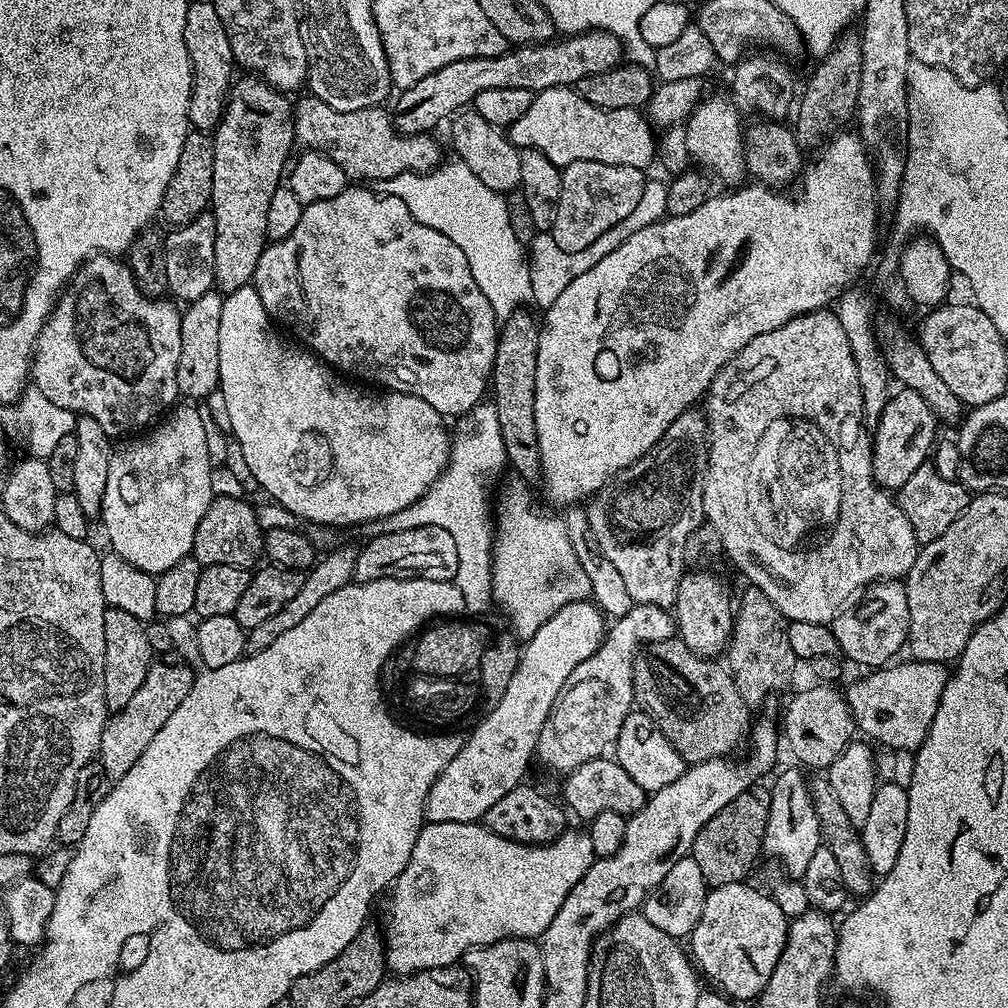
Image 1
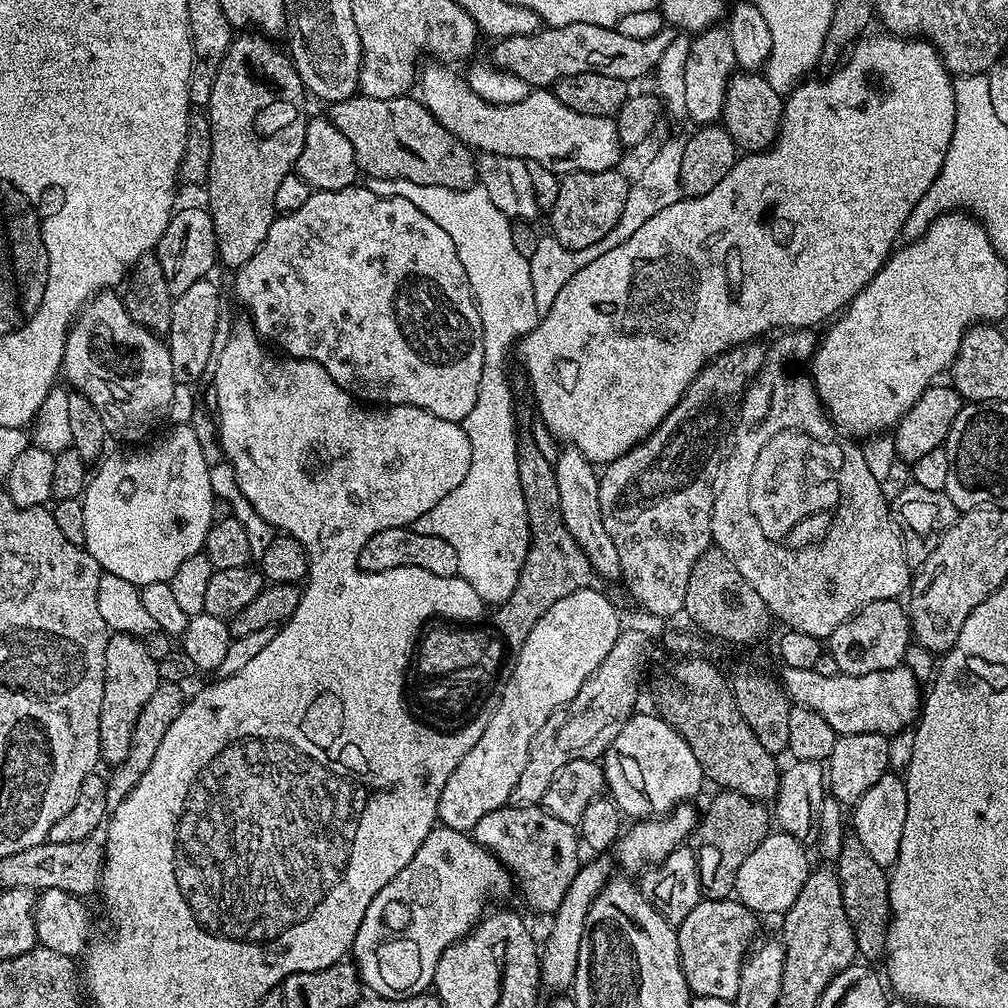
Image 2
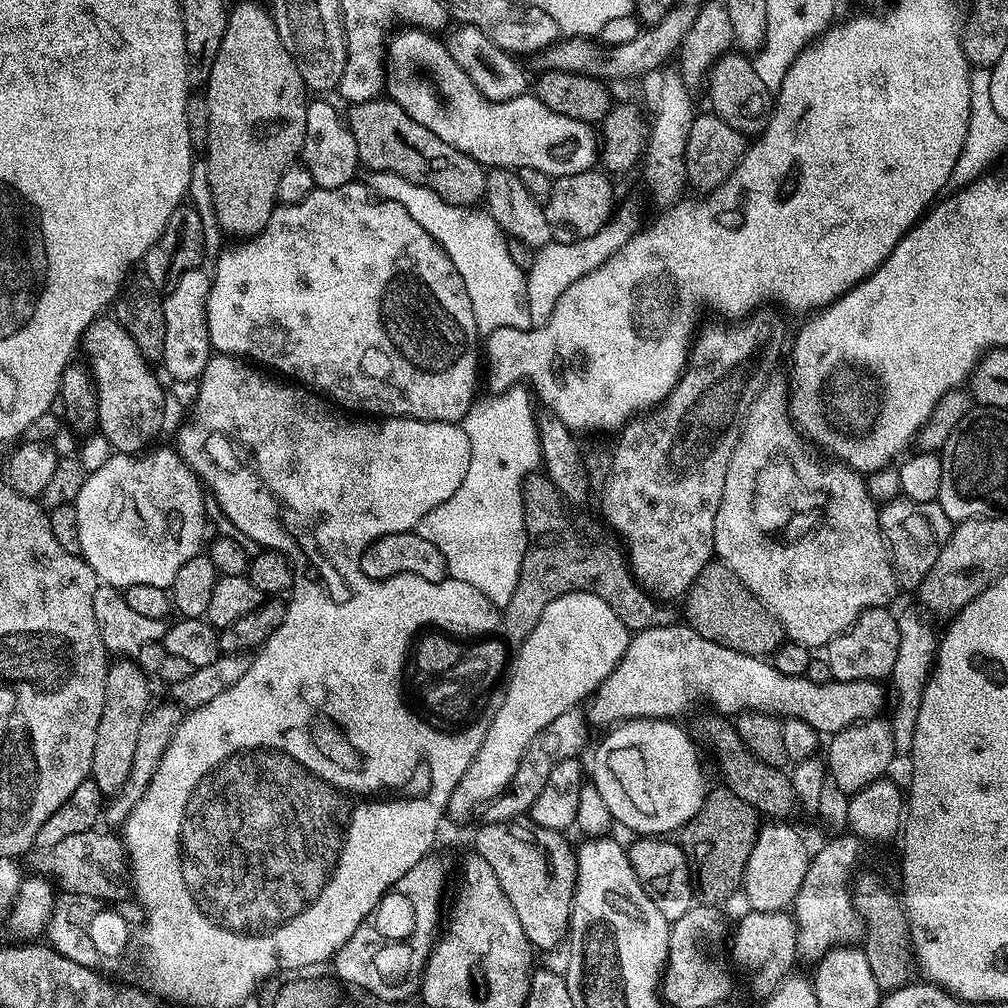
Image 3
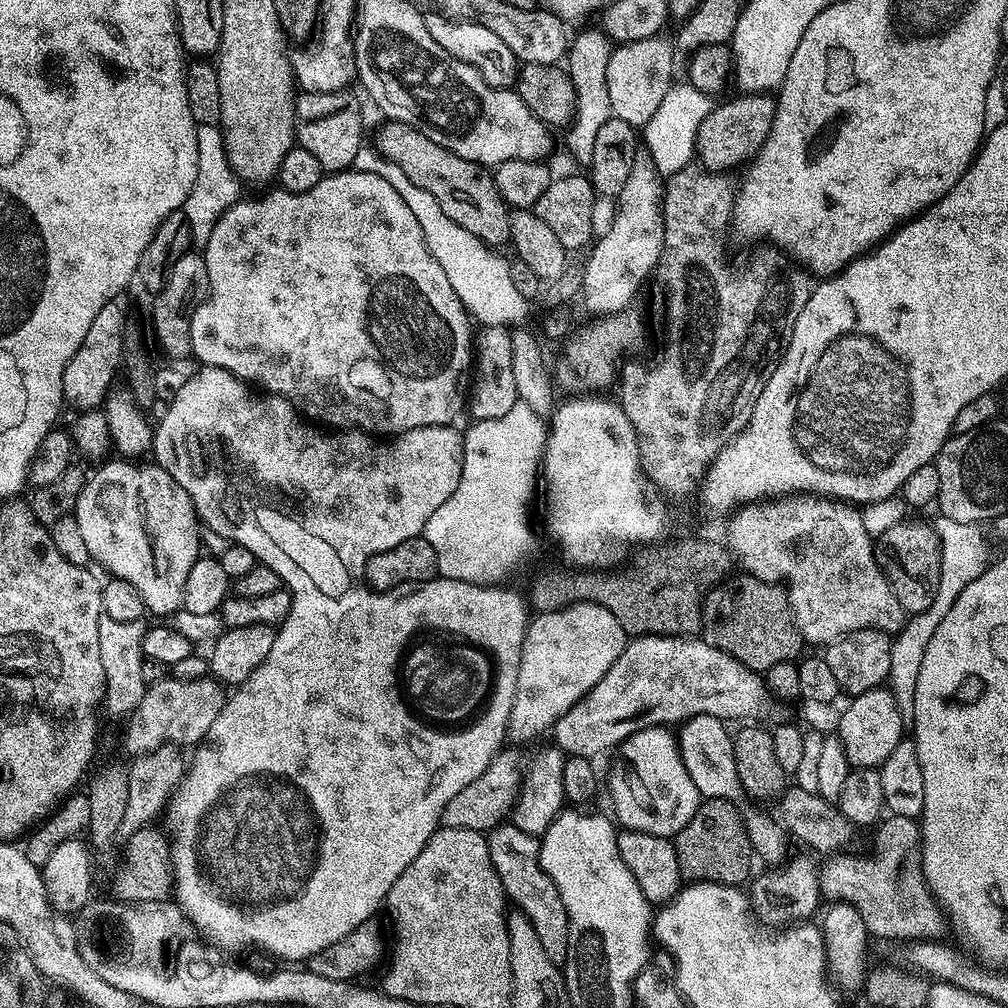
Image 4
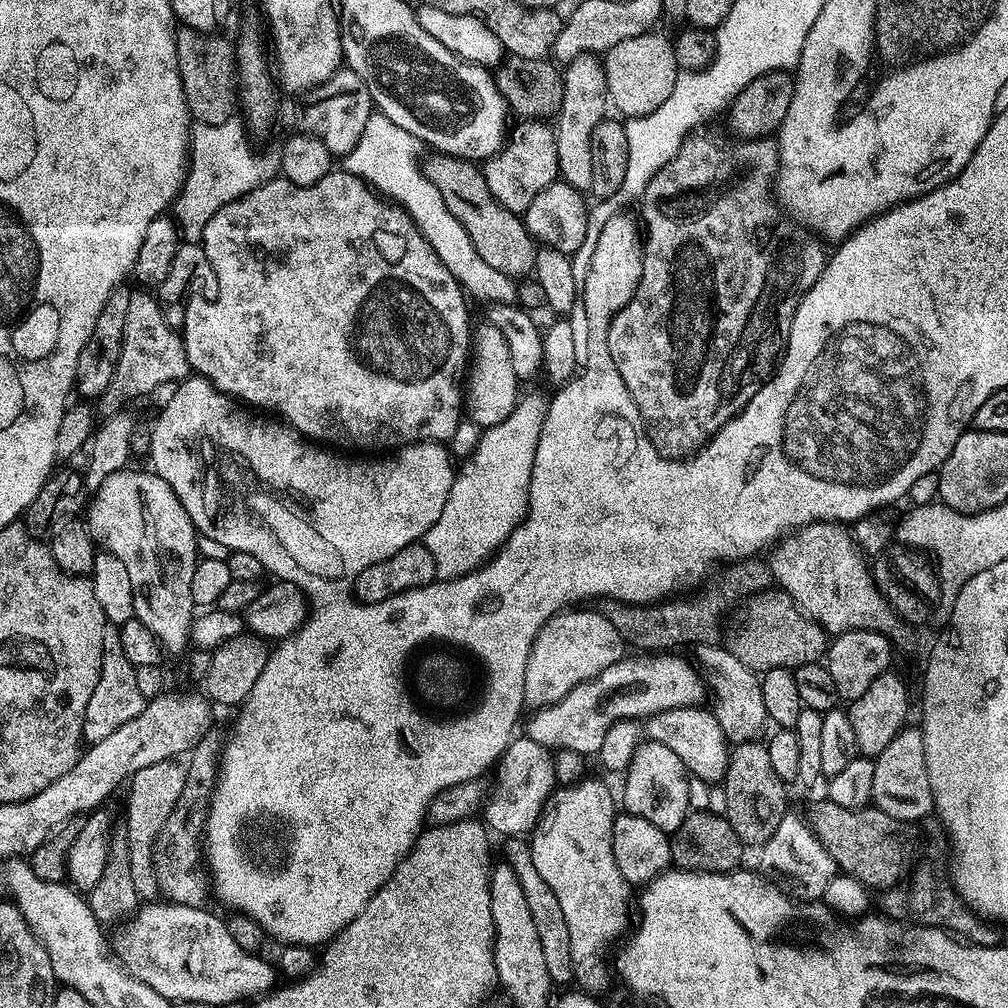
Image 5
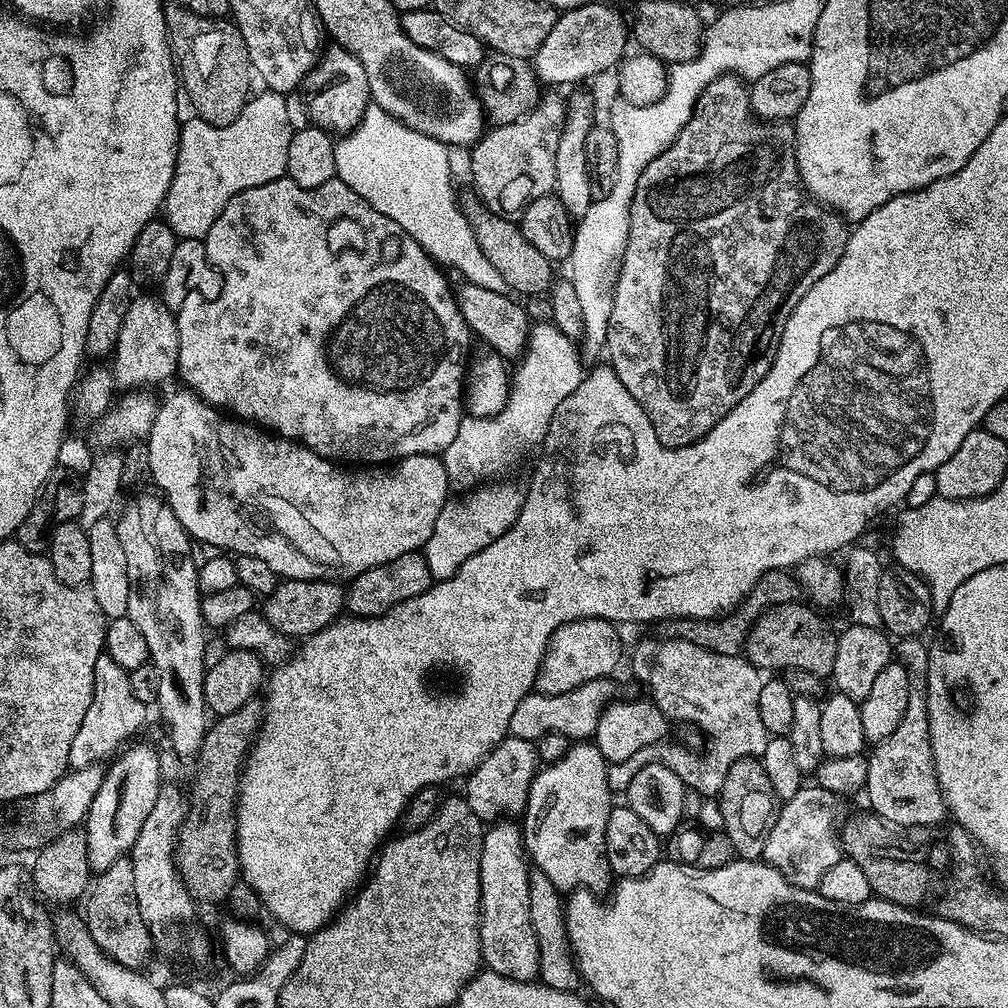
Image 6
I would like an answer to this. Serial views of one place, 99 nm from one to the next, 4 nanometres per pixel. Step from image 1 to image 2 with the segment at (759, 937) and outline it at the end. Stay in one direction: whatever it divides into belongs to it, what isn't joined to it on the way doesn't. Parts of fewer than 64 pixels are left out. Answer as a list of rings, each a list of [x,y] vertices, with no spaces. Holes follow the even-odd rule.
[[[701,898],[698,906],[686,914],[686,918],[676,928],[678,950],[680,951],[680,965],[688,983],[688,991],[692,996],[705,996],[706,998],[726,998],[733,1001],[738,994],[738,980],[744,965],[744,957],[753,947],[752,939],[756,936],[757,913],[751,911],[740,900],[729,898],[727,900],[709,900]]]

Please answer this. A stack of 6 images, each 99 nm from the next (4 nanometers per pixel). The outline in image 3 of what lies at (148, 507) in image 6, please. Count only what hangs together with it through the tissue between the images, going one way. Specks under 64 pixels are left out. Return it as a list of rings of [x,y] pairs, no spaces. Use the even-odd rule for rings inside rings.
[[[171,447],[155,448],[143,454],[113,454],[104,466],[85,475],[82,490],[78,490],[75,506],[78,538],[82,541],[79,555],[96,571],[97,581],[121,590],[135,584],[171,589],[174,578],[178,578],[178,570],[182,570],[182,565],[190,562],[190,558],[201,555],[206,544],[206,492],[200,477],[188,467],[179,452]]]

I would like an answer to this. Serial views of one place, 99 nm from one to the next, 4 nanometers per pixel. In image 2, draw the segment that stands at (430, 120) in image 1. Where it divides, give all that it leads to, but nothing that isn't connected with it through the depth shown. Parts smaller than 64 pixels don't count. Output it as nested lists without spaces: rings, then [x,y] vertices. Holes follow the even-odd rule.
[[[574,22],[573,24],[561,24],[559,26],[544,26],[540,31],[530,36],[511,36],[505,40],[496,40],[493,43],[492,56],[490,62],[495,68],[506,70],[514,74],[514,78],[522,78],[533,89],[544,90],[549,86],[554,86],[562,78],[570,78],[574,74],[607,74],[608,77],[625,82],[640,80],[644,75],[655,73],[658,66],[658,58],[662,58],[662,53],[666,46],[670,46],[673,33],[665,30],[654,34],[654,38],[626,38],[626,34],[616,31],[615,27],[603,24],[591,24],[590,22]]]

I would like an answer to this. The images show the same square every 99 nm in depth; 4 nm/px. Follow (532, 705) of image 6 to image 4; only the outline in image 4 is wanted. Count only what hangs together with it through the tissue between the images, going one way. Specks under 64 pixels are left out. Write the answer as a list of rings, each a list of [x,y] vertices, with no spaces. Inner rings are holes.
[[[638,636],[625,644],[618,662],[602,674],[602,678],[566,714],[556,720],[555,747],[571,756],[597,758],[603,752],[611,753],[619,744],[643,728],[679,725],[696,715],[713,715],[725,722],[748,722],[760,718],[768,708],[770,691],[765,677],[759,672],[751,672],[742,662],[730,654],[718,650],[702,638],[690,636]]]

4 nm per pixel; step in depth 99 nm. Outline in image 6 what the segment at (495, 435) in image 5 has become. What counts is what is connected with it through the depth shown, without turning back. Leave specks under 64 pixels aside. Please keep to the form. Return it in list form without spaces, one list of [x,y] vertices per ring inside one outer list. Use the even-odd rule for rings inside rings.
[[[488,482],[457,495],[457,500],[445,500],[438,522],[434,522],[434,530],[422,549],[433,581],[450,579],[466,558],[474,558],[474,554],[486,550],[490,542],[498,542],[506,530],[514,527],[524,505],[524,492],[512,484],[500,483],[504,482]]]

